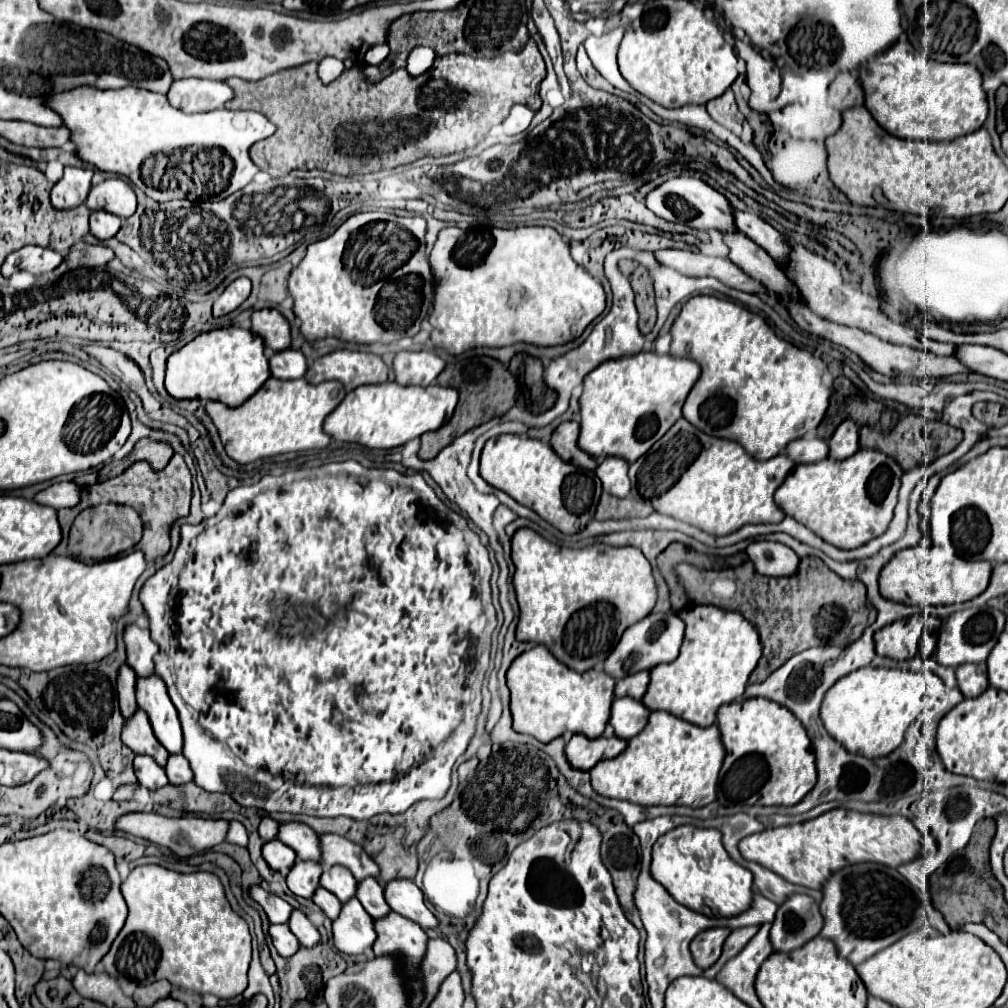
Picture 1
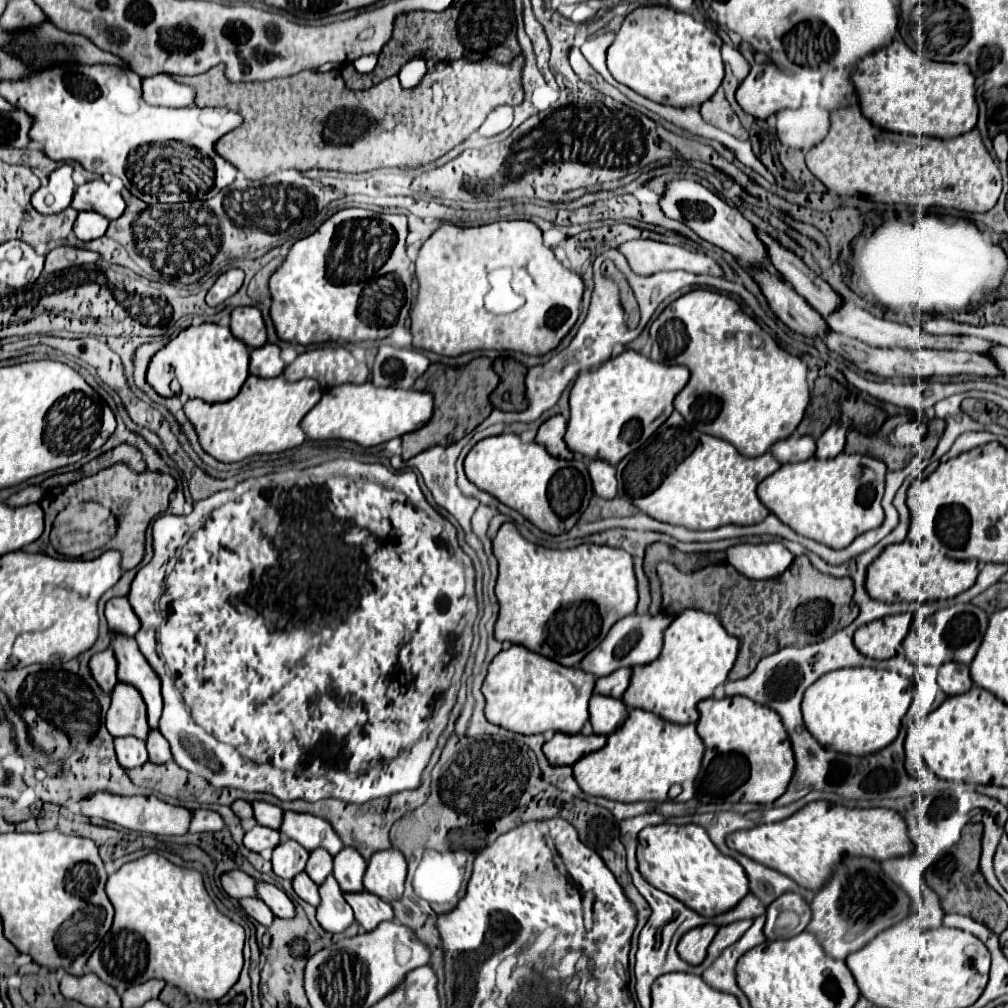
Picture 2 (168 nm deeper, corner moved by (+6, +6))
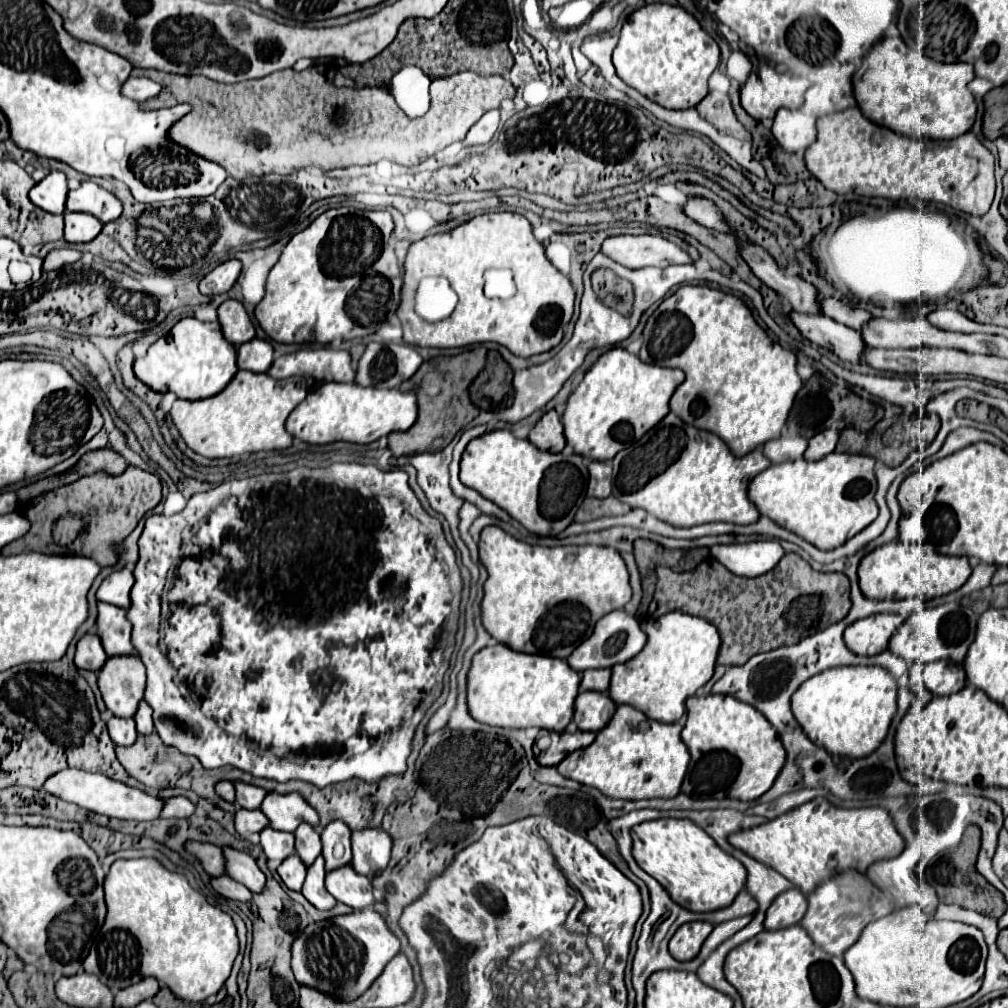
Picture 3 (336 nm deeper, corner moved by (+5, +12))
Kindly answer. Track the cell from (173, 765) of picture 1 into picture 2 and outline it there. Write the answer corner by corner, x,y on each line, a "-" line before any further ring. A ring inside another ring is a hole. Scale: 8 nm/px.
151,731
151,733
149,733
149,739
147,739
147,751
149,751
151,763
161,765
161,763
173,761
171,747
169,747
169,743
165,741
165,737
163,737
159,731

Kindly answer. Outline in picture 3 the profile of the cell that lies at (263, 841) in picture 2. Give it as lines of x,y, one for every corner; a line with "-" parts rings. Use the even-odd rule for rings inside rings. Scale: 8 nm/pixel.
238,809
234,813
234,825
240,835
244,835
248,831
260,833
268,825
268,819
264,817
264,813
260,809

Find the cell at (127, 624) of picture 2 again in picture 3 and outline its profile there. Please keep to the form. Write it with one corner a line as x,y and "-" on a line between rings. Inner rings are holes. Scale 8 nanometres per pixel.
126,565
120,571
110,573
102,581
96,597
98,597
98,601
108,601
112,605
118,605
122,609
128,609
130,607
130,589
132,589
132,585
134,585
132,567

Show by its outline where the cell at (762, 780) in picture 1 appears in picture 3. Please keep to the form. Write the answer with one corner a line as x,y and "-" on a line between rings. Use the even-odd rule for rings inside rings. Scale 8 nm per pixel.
730,695
686,699
682,741
690,751
690,767
682,793
692,799
728,797
738,801
754,801
774,785
786,761
786,751
766,717

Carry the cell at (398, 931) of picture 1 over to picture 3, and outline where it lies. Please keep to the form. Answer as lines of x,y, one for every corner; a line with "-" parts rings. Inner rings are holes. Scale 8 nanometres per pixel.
342,865
342,869
332,869
326,875
326,889
340,903
352,909
364,909
374,903
372,883
360,873
354,873
352,865

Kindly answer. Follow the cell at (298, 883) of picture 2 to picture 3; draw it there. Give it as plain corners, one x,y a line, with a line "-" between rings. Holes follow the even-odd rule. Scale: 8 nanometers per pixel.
298,855
286,857
286,861
282,861
276,871
288,889
292,889
292,891
302,889
302,881
306,877
306,865
302,865
302,861
298,861

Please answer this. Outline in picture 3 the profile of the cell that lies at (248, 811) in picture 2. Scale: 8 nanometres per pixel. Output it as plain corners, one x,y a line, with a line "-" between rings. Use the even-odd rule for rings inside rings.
218,781
216,787
214,787
214,791
224,801
234,801
234,785
230,781

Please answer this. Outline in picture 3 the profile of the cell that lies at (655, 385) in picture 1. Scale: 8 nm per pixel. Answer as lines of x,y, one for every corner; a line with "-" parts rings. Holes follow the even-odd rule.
614,347
598,357
588,369
578,389
570,395
562,415
566,443
582,457
610,461
618,451
636,443
646,431
668,415
668,401
684,381
680,369
642,363
622,347

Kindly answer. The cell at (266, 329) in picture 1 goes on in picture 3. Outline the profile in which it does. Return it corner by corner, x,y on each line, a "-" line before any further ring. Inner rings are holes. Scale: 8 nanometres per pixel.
234,299
224,301
218,307
218,321
220,321
226,341
230,341
234,347
254,339
254,335
256,335
254,325
240,301
234,301

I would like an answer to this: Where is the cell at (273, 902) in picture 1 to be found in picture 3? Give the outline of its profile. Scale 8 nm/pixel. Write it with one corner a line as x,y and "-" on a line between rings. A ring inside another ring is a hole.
186,841
186,843
184,843
184,849
186,849
188,853
192,853
192,855
200,861
200,865
204,867
204,871
206,871
208,875
218,877
218,875
226,873
226,871
224,871
224,857
222,857
220,847
216,847
216,845
212,845
212,843

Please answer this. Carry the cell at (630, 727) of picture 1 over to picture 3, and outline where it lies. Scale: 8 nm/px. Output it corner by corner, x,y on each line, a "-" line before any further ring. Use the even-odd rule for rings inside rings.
580,693
574,707
574,723
580,731
600,731
616,711
616,703
606,693

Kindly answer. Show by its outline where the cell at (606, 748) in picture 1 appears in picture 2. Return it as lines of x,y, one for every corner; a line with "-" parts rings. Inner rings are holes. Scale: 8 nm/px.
555,733
551,741
543,745
543,753
549,759
551,765
573,765
587,753
599,751
607,743
605,735
565,735
565,733

